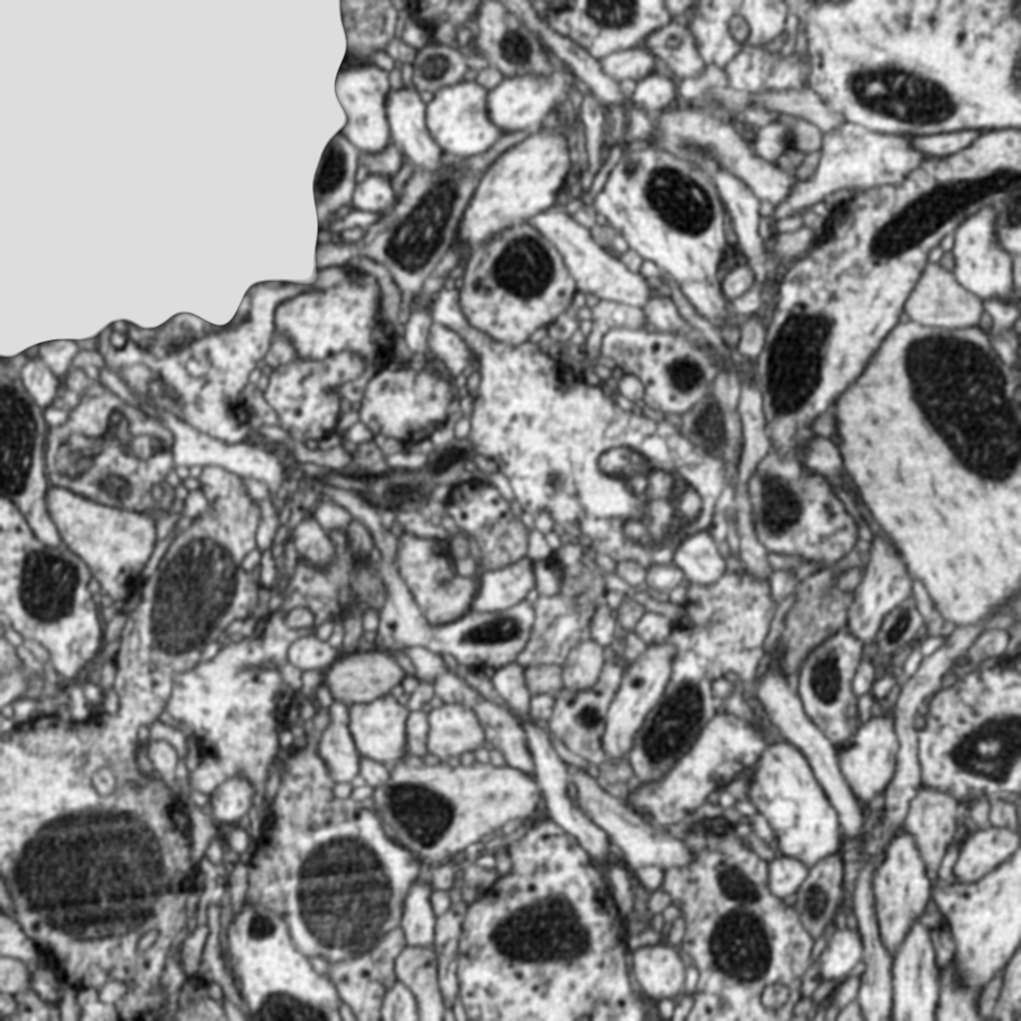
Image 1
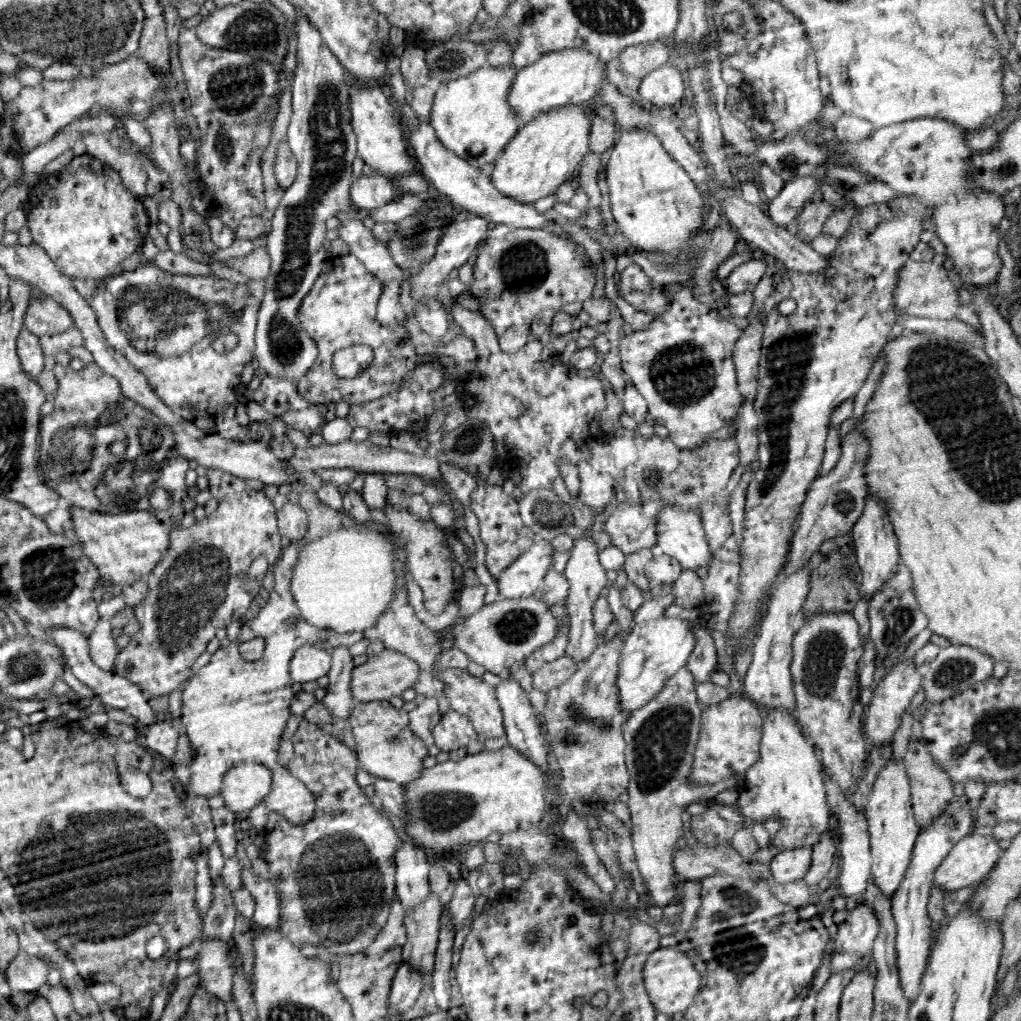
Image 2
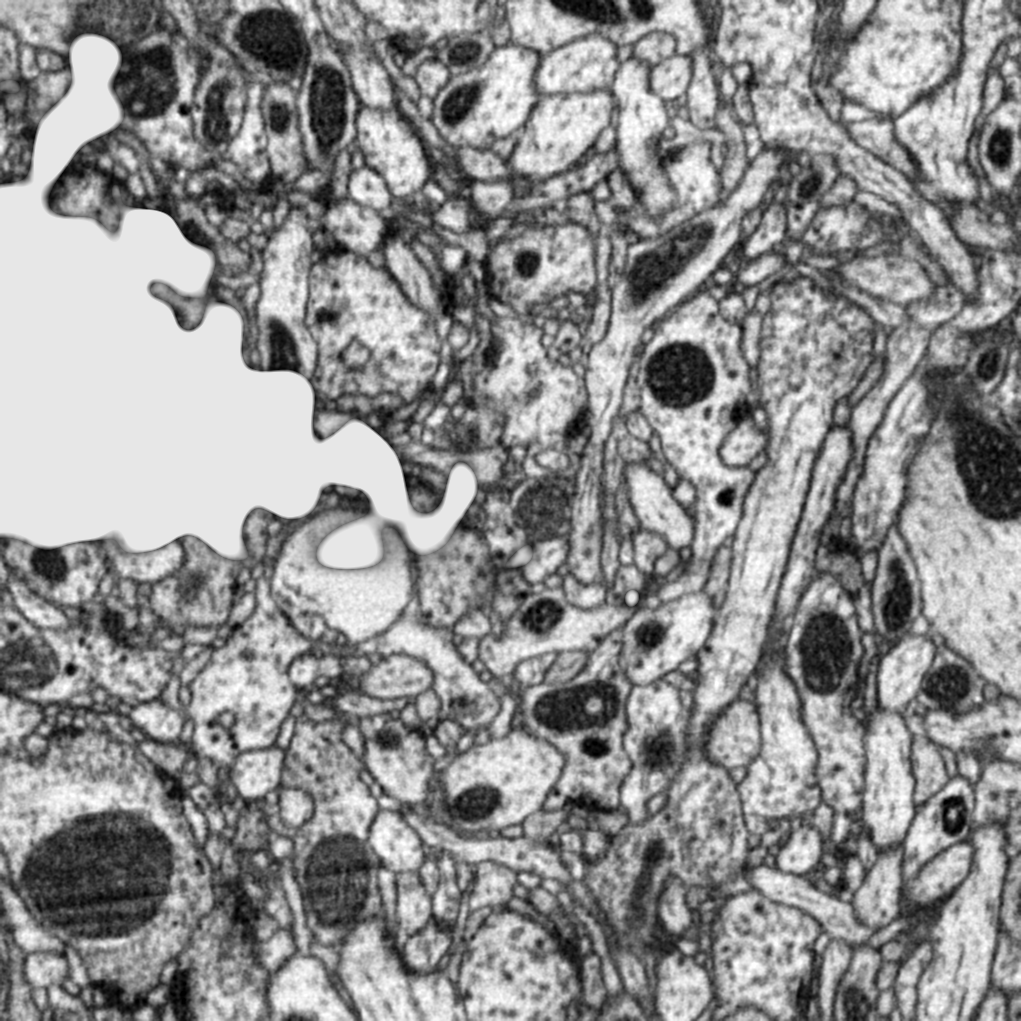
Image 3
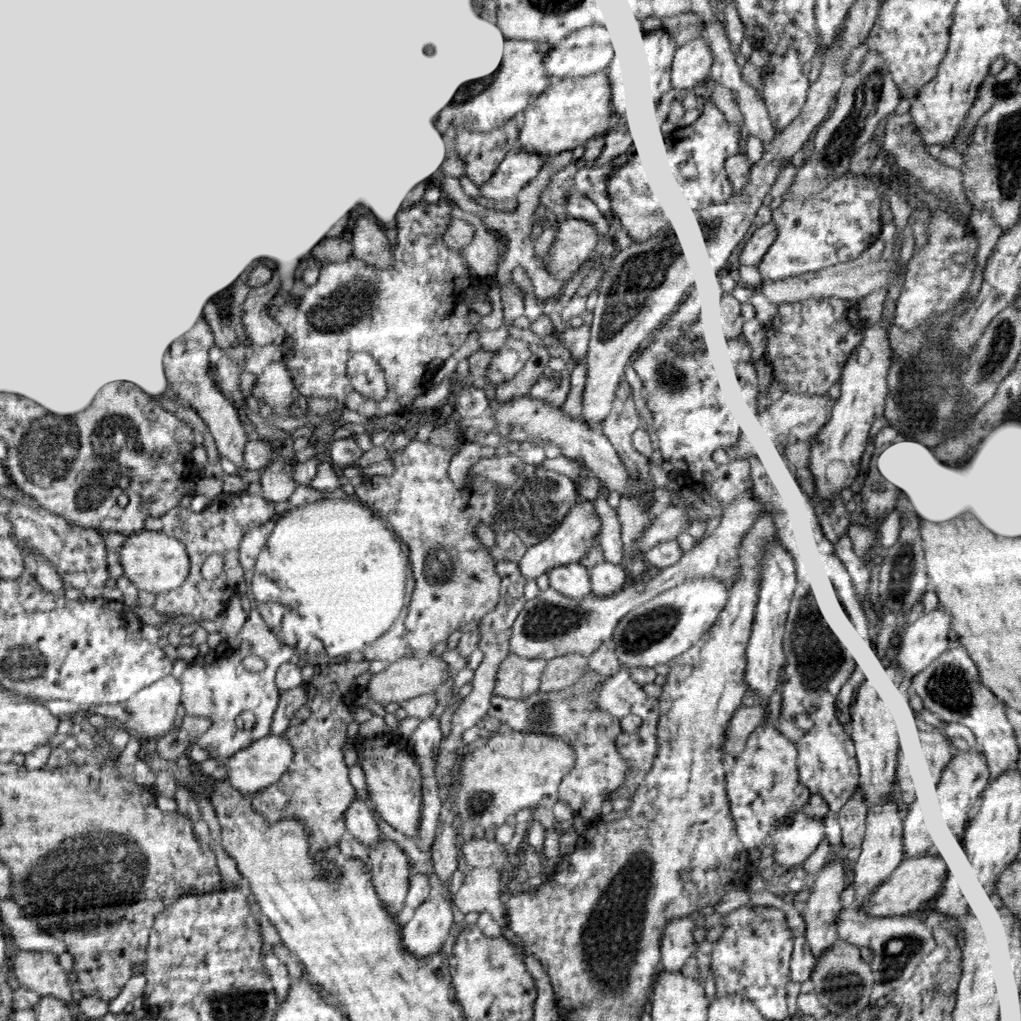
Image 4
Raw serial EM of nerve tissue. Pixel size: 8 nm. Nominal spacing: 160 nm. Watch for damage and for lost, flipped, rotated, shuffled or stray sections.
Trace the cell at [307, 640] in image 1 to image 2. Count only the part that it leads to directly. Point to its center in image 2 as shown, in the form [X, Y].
[312, 663]

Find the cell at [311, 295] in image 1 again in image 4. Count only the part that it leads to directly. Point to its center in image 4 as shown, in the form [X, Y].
[410, 318]

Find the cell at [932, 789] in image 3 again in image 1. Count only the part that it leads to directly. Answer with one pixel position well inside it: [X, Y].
[932, 820]

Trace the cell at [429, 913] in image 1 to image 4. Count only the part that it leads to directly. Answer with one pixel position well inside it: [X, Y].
[359, 821]

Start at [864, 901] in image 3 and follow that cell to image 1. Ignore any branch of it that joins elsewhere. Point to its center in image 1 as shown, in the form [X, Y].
[845, 951]

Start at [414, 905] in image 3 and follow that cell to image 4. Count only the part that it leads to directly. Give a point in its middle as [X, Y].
[391, 868]

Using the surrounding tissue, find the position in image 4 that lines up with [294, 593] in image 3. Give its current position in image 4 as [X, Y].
[284, 597]

